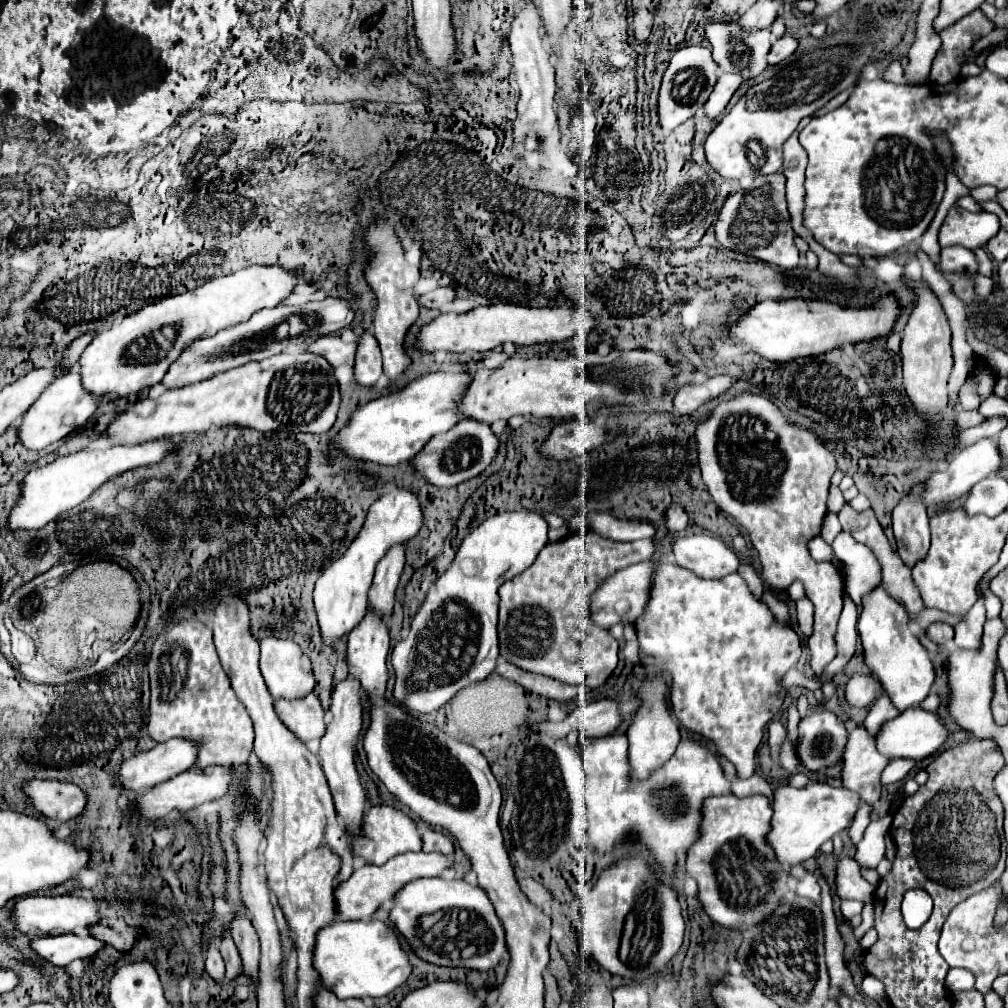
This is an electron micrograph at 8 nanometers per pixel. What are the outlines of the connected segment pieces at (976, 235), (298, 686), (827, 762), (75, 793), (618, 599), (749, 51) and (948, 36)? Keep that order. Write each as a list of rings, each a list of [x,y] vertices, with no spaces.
[[[954,206],[948,216],[944,218],[938,242],[940,246],[954,246],[960,244],[964,248],[978,248],[986,246],[986,242],[1000,230],[1000,222],[990,212],[968,212],[964,208]]]
[[[268,636],[268,638],[260,640],[260,672],[264,676],[264,682],[270,690],[270,694],[276,698],[290,698],[290,700],[302,698],[315,688],[308,656],[304,656],[302,650],[290,640],[282,640],[276,636]]]
[[[820,708],[820,710],[814,710],[812,714],[804,716],[798,722],[798,746],[796,746],[796,754],[798,754],[798,758],[800,758],[800,762],[804,764],[806,770],[818,772],[818,770],[824,770],[828,766],[834,766],[838,762],[838,758],[844,752],[846,740],[848,740],[848,732],[846,732],[844,724],[836,720],[836,714],[828,712],[826,708]]]
[[[28,780],[22,784],[22,792],[40,816],[60,822],[76,818],[86,804],[84,792],[78,786],[54,780]]]
[[[648,560],[642,564],[622,568],[618,572],[614,572],[612,576],[604,578],[604,584],[600,584],[600,588],[596,588],[596,592],[592,594],[592,600],[590,600],[592,622],[600,628],[610,628],[612,624],[618,624],[618,622],[634,622],[644,612],[644,604],[648,600],[648,588],[650,588],[650,578],[652,578],[654,568],[656,568],[656,562]]]
[[[710,22],[706,24],[706,40],[712,46],[712,58],[724,72],[738,72],[744,76],[744,80],[754,78],[766,70],[766,54],[770,50],[772,34],[768,30],[760,32],[744,32],[738,22]]]
[[[974,10],[960,18],[956,24],[942,30],[942,46],[934,58],[930,82],[950,84],[952,80],[956,80],[960,74],[960,66],[964,64],[964,58],[968,60],[968,52],[972,50],[974,40],[990,34],[994,28],[996,26],[986,18],[982,10]]]

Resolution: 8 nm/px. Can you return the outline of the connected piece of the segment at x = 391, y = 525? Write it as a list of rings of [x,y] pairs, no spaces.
[[[400,488],[390,490],[370,506],[364,528],[350,544],[348,552],[324,570],[324,574],[318,578],[314,588],[316,614],[326,644],[336,644],[342,634],[350,632],[356,624],[360,624],[368,608],[366,592],[374,578],[376,564],[392,546],[410,540],[420,530],[420,526],[422,526],[420,504],[418,498],[408,490],[400,490]]]

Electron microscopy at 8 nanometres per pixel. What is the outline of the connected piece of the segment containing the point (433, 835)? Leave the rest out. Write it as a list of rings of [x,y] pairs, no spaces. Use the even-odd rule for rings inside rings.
[[[428,828],[422,834],[422,850],[424,852],[440,852],[444,856],[452,856],[454,854],[454,844],[444,832]]]

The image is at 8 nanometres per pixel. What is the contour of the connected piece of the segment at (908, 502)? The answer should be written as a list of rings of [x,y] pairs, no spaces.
[[[914,488],[910,496],[902,498],[900,504],[894,508],[894,514],[892,514],[892,522],[894,522],[894,536],[896,536],[896,546],[898,546],[898,556],[902,558],[902,562],[906,566],[914,566],[926,552],[928,552],[928,546],[930,546],[930,530],[928,530],[928,516],[926,516],[926,508],[918,502],[916,498],[916,492],[920,488]]]

